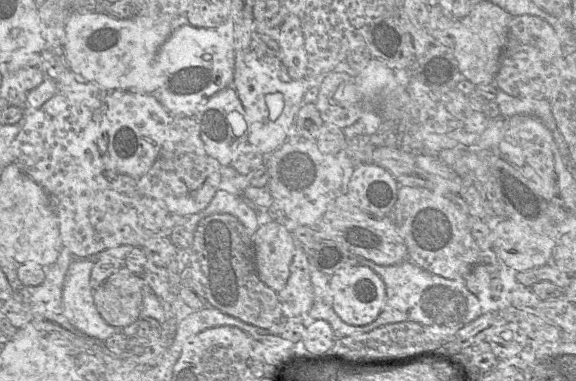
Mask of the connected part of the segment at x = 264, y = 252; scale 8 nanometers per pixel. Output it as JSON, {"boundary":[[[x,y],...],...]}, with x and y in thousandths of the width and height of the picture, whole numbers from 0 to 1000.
{"boundary":[[[470,583],[448,598],[439,638],[450,727],[483,769],[495,753],[503,724],[512,622],[500,593]]]}

